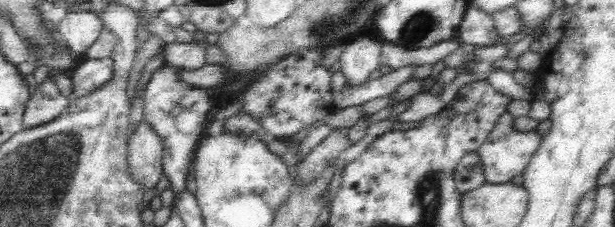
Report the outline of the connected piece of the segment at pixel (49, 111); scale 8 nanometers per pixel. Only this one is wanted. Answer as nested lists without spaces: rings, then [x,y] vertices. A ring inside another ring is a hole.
[[[47,77],[33,83],[31,100],[24,112],[24,128],[32,128],[58,118],[70,105],[71,98],[60,92],[57,84]]]

